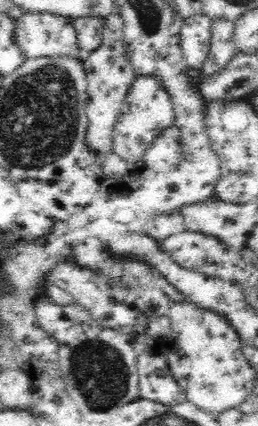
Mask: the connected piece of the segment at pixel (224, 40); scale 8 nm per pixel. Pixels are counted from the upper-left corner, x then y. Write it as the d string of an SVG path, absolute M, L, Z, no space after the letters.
M207 16L211 23L210 48L200 70L202 74L213 74L213 71L223 68L235 56L237 50L234 43L234 21L226 20L224 16Z

